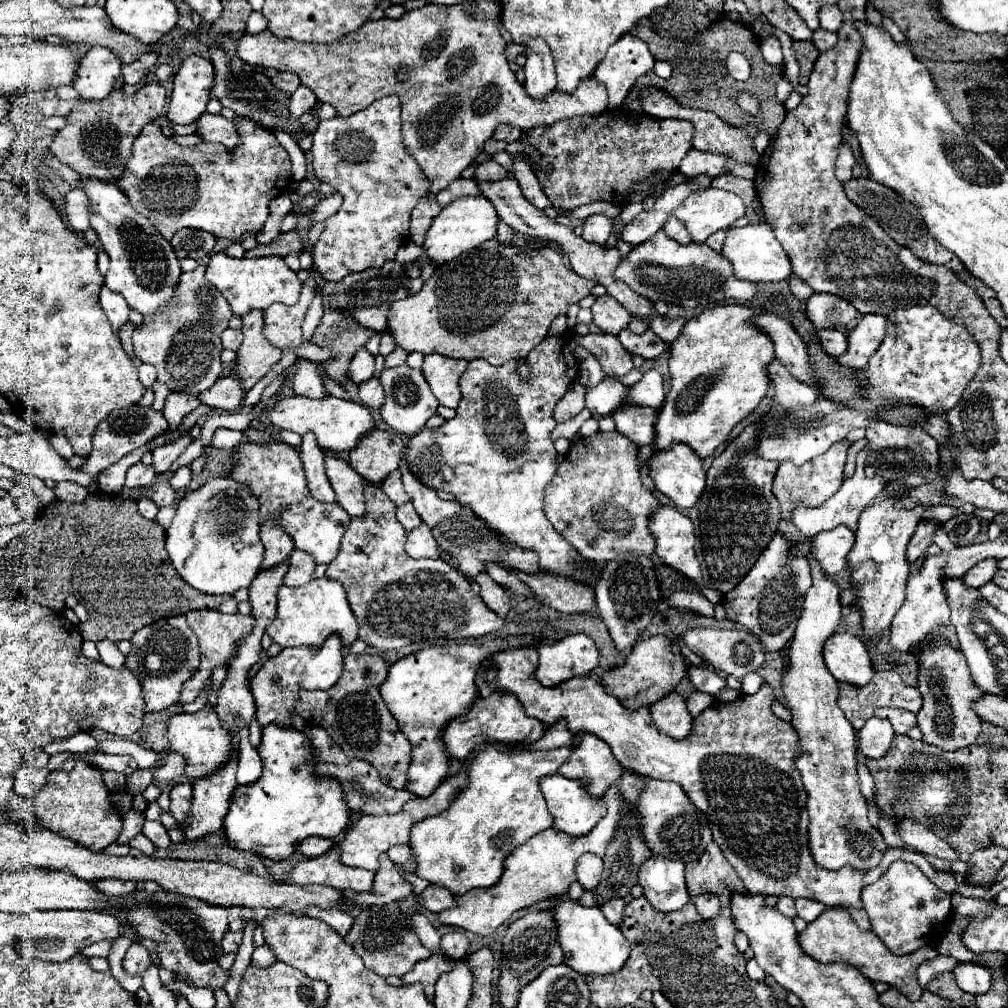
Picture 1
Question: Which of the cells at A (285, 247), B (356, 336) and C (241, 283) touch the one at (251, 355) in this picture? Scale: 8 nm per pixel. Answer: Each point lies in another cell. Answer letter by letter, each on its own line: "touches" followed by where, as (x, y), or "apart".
A: apart
B: apart
C: touches (253, 310)

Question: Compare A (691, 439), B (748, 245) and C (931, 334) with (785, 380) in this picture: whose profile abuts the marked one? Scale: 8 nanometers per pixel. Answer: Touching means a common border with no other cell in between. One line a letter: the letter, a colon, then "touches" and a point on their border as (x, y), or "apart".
A: touches (767, 370)
B: apart
C: touches (796, 405)

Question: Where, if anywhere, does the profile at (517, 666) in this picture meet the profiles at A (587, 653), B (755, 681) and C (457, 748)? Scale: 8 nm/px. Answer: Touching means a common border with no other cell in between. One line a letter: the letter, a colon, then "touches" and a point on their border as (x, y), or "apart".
A: touches (558, 683)
B: touches (752, 693)
C: touches (518, 702)

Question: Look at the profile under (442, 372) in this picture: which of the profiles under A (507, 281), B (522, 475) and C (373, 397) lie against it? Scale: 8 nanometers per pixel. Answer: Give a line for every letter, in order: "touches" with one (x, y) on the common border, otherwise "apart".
A: touches (447, 356)
B: touches (459, 386)
C: apart

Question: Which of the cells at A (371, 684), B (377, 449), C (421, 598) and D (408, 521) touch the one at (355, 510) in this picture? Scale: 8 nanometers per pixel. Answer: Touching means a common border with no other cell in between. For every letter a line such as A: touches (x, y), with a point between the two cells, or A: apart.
A: apart
B: touches (356, 472)
C: touches (365, 504)
D: apart

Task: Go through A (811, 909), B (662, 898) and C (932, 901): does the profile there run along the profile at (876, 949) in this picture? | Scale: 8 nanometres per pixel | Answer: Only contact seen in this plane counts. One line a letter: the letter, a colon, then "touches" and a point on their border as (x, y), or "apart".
A: touches (818, 916)
B: apart
C: touches (893, 952)

